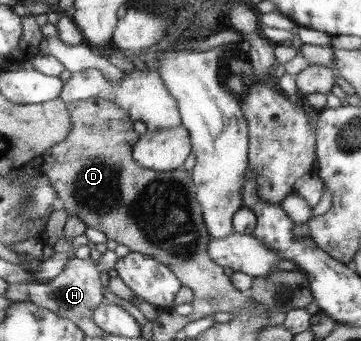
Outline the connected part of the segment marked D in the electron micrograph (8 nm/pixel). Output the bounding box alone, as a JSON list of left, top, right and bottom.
[38,100,255,320]

